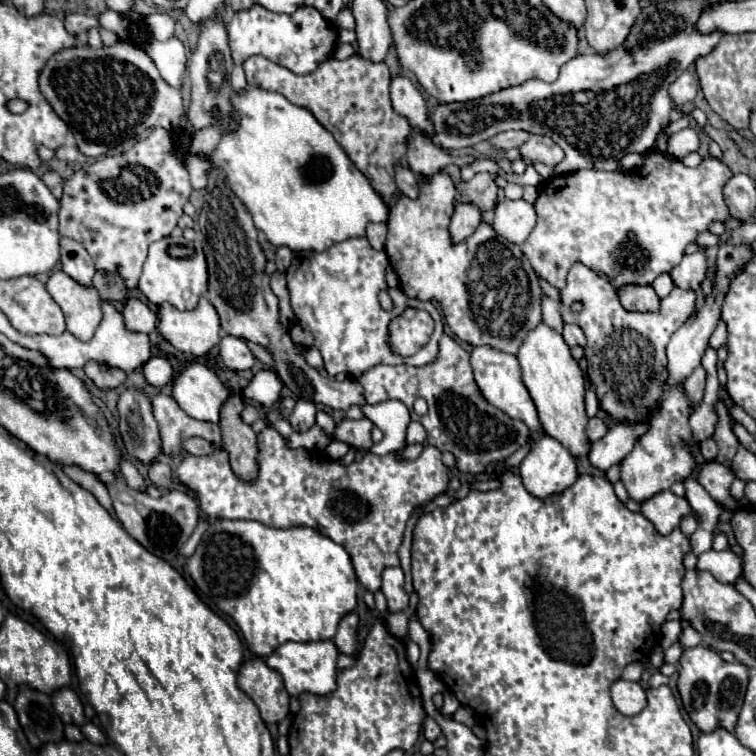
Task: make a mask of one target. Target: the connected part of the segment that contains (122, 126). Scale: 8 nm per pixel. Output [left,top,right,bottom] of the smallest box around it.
[40,41,186,157]

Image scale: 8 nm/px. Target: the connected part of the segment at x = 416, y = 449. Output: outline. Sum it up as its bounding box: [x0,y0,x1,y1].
[397,444,423,459]

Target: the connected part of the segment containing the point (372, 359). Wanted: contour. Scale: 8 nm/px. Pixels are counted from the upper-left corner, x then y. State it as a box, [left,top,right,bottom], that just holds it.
[286,237,444,379]

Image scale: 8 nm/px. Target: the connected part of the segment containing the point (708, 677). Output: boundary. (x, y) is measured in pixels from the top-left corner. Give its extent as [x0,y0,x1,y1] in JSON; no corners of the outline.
[678,645,748,733]

